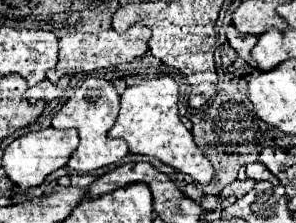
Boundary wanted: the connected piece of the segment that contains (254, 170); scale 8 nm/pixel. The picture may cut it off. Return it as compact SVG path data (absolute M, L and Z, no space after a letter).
M256 161L256 163L250 163L250 165L246 165L246 175L250 177L250 179L254 179L254 181L270 181L272 185L278 185L278 179L260 163L260 161Z

